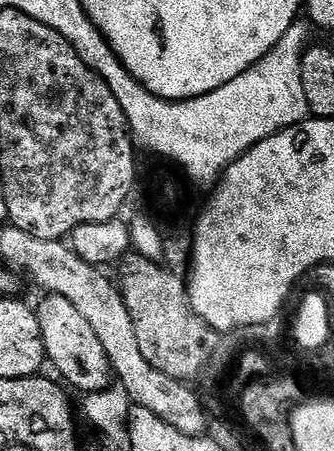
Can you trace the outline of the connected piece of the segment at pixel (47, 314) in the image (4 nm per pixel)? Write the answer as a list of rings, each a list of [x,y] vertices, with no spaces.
[[[46,293],[35,309],[39,328],[45,345],[45,357],[62,374],[66,383],[70,382],[82,395],[94,394],[100,390],[108,390],[111,385],[111,367],[109,357],[103,352],[103,344],[99,344],[99,336],[91,329],[91,324],[83,320],[83,312],[58,294]]]

